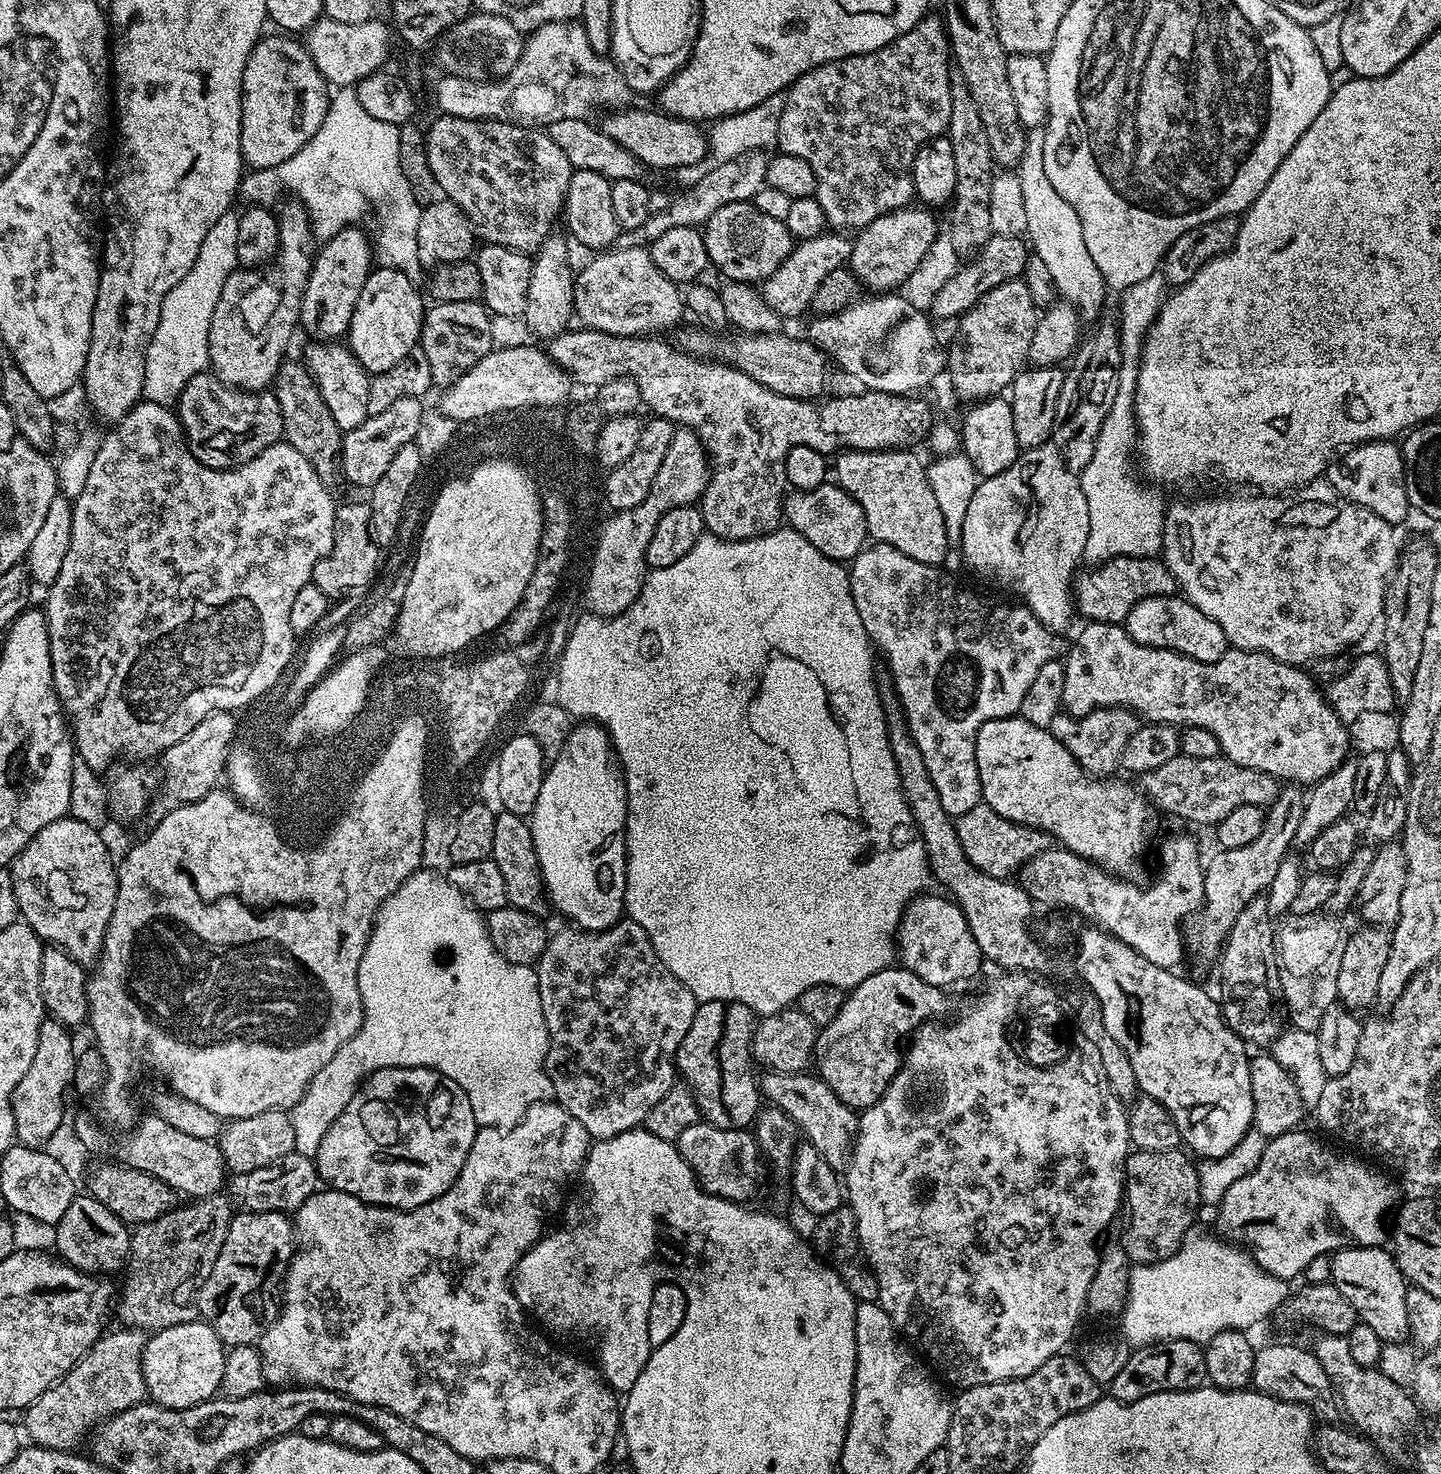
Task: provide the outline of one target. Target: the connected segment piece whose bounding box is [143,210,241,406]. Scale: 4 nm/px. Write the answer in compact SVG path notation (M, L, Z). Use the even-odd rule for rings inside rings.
M229 210L210 226L210 234L202 238L202 250L198 250L198 258L194 258L194 266L190 266L190 274L166 294L162 302L162 314L158 318L158 326L148 343L148 349L144 351L144 400L165 406L175 405L180 396L182 386L194 378L194 374L205 371L208 363L208 339L210 338L210 318L214 318L214 306L218 306L218 298L222 294L222 286L226 278L236 271L240 260L240 243L238 242L239 215Z

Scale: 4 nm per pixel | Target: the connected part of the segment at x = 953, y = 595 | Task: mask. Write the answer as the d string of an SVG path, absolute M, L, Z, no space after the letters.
M873 543L871 546L864 547L857 554L856 559L851 561L850 583L854 606L858 610L858 618L862 618L862 626L866 630L869 641L879 651L881 648L885 658L888 659L888 668L892 671L890 680L894 685L896 696L900 699L904 718L908 721L908 733L914 738L918 750L922 750L922 758L926 762L930 782L934 782L934 790L938 790L938 798L942 798L942 810L946 810L946 814L950 814L953 818L958 818L962 814L966 814L966 810L974 810L974 806L978 806L982 802L978 762L976 761L978 730L982 730L982 726L991 720L1004 720L1007 716L1017 715L1022 706L1022 698L1026 698L1026 690L1030 690L1030 682L1034 682L1038 670L1042 670L1042 666L1046 666L1046 662L1057 659L1065 651L1066 644L1063 644L1060 641L1061 637L1048 629L1029 608L1024 607L1023 603L995 604L994 601L987 600L986 597L979 596L976 592L967 592L966 589L959 588L946 573L940 571L944 570L918 562L914 558L902 554L902 550L894 550L892 546Z

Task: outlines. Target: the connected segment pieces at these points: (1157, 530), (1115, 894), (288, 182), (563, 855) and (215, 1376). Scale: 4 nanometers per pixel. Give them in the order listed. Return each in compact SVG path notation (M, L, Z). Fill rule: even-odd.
M1157 274L1150 278L1142 278L1142 282L1138 282L1134 287L1127 289L1123 293L1124 296L1120 300L1120 320L1118 319L1118 331L1120 333L1120 373L1118 374L1118 386L1116 387L1116 393L1114 394L1114 402L1110 406L1110 414L1106 414L1106 418L1102 422L1102 430L1098 434L1096 439L1096 445L1094 446L1094 454L1090 458L1090 462L1086 462L1086 470L1082 470L1082 494L1086 494L1086 507L1090 509L1090 538L1086 538L1086 546L1084 547L1084 560L1092 566L1099 566L1104 563L1105 560L1113 560L1119 556L1151 556L1153 558L1161 555L1164 546L1164 513L1166 511L1166 502L1163 501L1159 494L1155 492L1157 489L1143 488L1142 485L1136 481L1136 476L1132 473L1132 460L1134 464L1134 453L1138 448L1138 429L1136 426L1136 379L1138 378L1138 370L1140 369L1140 350L1144 346L1144 337L1147 336L1150 326L1158 318L1160 313L1160 307L1164 305L1166 299L1166 281L1163 275Z
M1172 836L1160 848L1160 877L1145 888L1132 884L1136 882L1131 879L1105 872L1097 864L1091 864L1086 858L1063 846L1049 846L1045 852L1038 854L1020 869L1018 880L1037 905L1045 904L1048 908L1065 908L1068 912L1077 912L1101 931L1126 942L1126 946L1142 954L1142 958L1154 962L1154 966L1172 970L1186 956L1182 925L1204 905L1204 865L1205 861L1200 860L1200 848L1190 837Z
M355 87L336 88L328 101L326 118L322 126L318 126L318 134L314 134L314 138L310 138L310 142L306 142L306 146L302 146L294 158L286 158L286 162L273 168L249 171L240 181L239 195L245 196L249 205L272 206L285 194L291 194L308 211L313 237L320 242L334 238L334 234L344 228L359 225L368 208L380 204L380 225L376 228L376 236L374 232L375 263L382 268L396 268L406 274L406 278L419 281L422 265L418 258L418 218L422 204L416 201L412 184L404 177L404 168L400 165L400 132L401 129L395 124L370 118L370 114L366 114L358 102Z
M580 722L573 727L568 734L568 741L558 759L547 765L544 781L538 790L538 802L534 806L530 823L532 825L532 837L534 838L534 850L538 854L538 862L542 878L544 879L544 891L553 909L556 908L565 916L565 921L571 922L577 928L583 928L586 932L601 932L610 926L614 926L625 915L624 891L626 890L626 866L628 858L624 850L624 824L628 821L628 798L624 790L624 781L617 765L614 763L614 753L607 732L595 722Z
M199 1319L151 1333L142 1354L147 1399L164 1408L189 1408L211 1400L220 1392L225 1363L226 1345Z

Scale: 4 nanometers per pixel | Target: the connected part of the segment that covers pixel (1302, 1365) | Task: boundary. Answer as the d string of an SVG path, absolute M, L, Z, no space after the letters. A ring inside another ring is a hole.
M1296 1344L1257 1347L1251 1387L1264 1396L1306 1406L1312 1411L1313 1417L1321 1421L1332 1422L1337 1419L1336 1391L1332 1388L1330 1378L1326 1378L1326 1370L1322 1370L1322 1362L1318 1362L1318 1358L1307 1347L1299 1348Z

